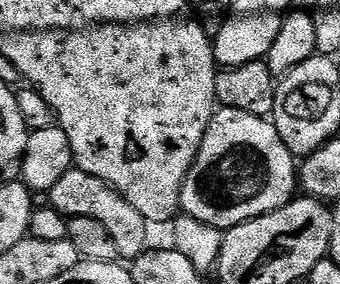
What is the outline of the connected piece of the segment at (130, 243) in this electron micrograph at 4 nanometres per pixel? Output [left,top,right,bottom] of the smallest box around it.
[46,167,150,262]

